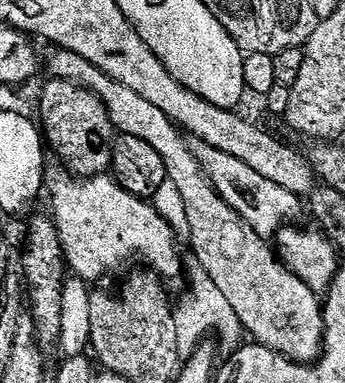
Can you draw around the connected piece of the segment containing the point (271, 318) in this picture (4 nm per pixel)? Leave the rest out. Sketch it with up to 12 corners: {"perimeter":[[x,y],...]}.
{"perimeter":[[59,48],[52,78],[146,140],[186,203],[199,265],[257,343],[324,353],[322,298],[212,186],[150,100]]}

